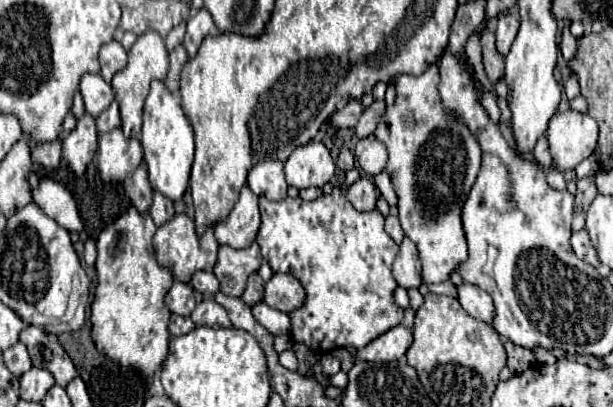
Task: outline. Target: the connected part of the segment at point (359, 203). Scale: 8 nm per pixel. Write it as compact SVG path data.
M361 177L357 183L353 183L347 189L347 195L357 211L373 211L377 207L379 195L377 195L375 185L367 177Z

